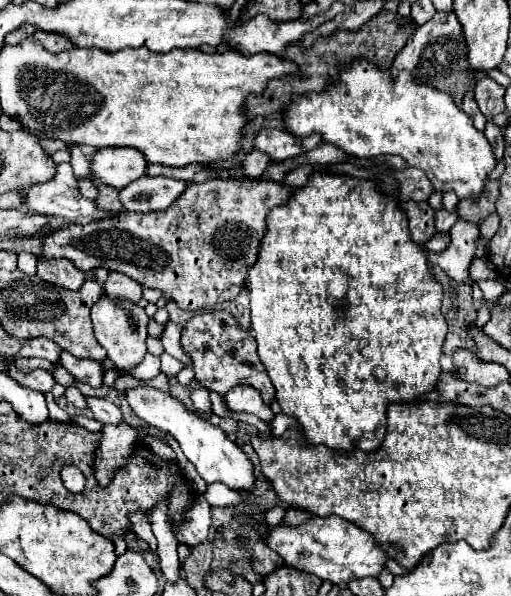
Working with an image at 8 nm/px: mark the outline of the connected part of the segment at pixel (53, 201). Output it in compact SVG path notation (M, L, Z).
M59 163L57 173L51 181L43 185L31 185L21 191L27 193L25 209L29 213L67 217L71 221L87 221L87 219L93 221L117 215L101 209L95 201L87 201L79 193L79 185L69 163Z

